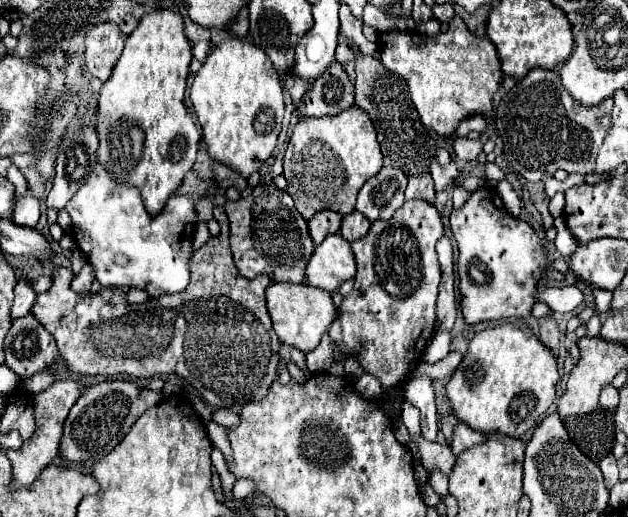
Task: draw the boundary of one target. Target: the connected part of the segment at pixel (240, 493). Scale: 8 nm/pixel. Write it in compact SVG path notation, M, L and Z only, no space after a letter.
M239 479L239 481L235 481L235 487L233 487L233 497L235 499L239 499L239 501L243 501L247 495L251 495L255 491L255 485L253 485L253 481L249 481L249 479Z

